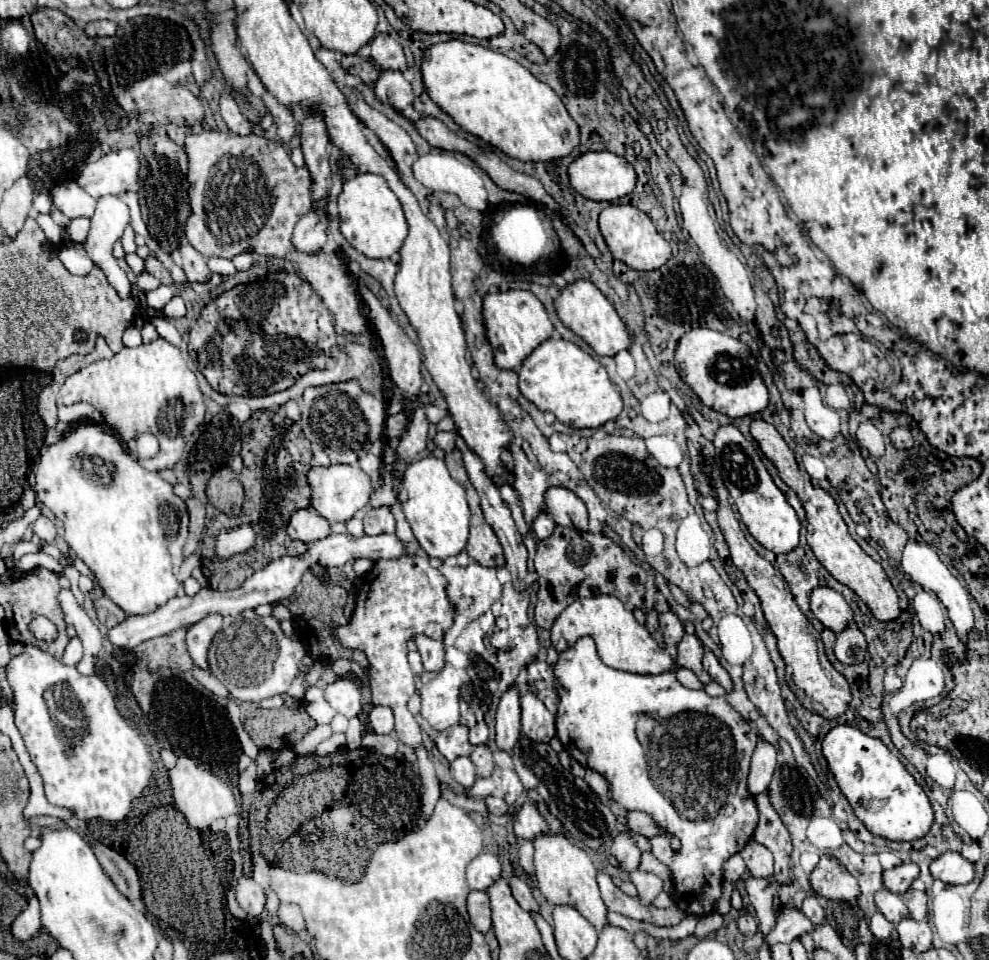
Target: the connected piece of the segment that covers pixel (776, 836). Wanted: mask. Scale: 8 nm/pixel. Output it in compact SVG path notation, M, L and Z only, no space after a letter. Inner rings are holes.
M765 793L755 797L757 809L759 809L759 825L753 833L753 839L761 845L765 845L773 857L775 857L775 873L773 877L779 883L789 883L789 855L791 855L791 837L783 821L779 819L777 811L769 803L769 797Z

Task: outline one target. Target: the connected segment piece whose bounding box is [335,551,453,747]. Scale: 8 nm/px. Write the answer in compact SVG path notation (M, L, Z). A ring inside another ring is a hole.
M421 551L415 557L405 555L393 561L377 561L373 569L361 577L351 621L335 631L341 645L361 649L367 655L367 681L373 705L387 705L393 709L397 739L409 747L417 747L421 743L421 729L407 709L407 701L415 693L413 671L407 663L407 641L417 633L431 639L443 639L451 623L453 605L445 595L445 577L429 565L429 557Z

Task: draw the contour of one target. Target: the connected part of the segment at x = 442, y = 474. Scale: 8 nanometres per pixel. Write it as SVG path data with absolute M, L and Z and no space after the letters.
M425 457L411 463L403 475L399 501L415 539L429 557L447 559L465 549L469 535L469 505L463 487L451 479L441 459Z

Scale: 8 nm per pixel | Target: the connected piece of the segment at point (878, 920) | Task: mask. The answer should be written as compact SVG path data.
M875 913L875 915L869 919L869 929L871 929L871 933L873 933L877 939L891 939L891 937L897 935L895 925L889 923L881 913Z

